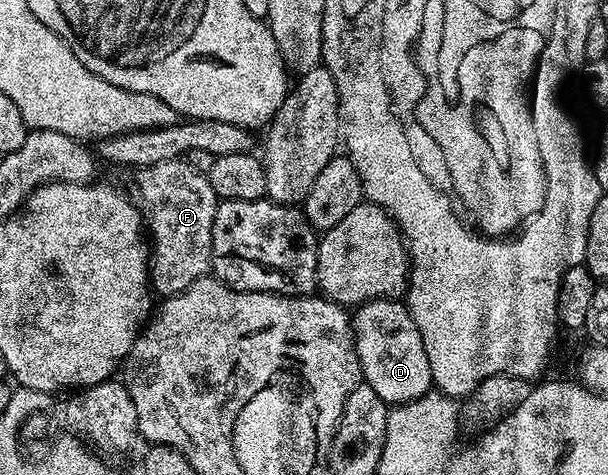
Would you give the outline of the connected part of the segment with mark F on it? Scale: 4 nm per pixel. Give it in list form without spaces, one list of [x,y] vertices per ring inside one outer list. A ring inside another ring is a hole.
[[[183,157],[143,167],[139,174],[138,205],[146,215],[150,235],[150,286],[160,296],[177,294],[212,269],[212,229],[218,199],[208,175],[194,172]]]

